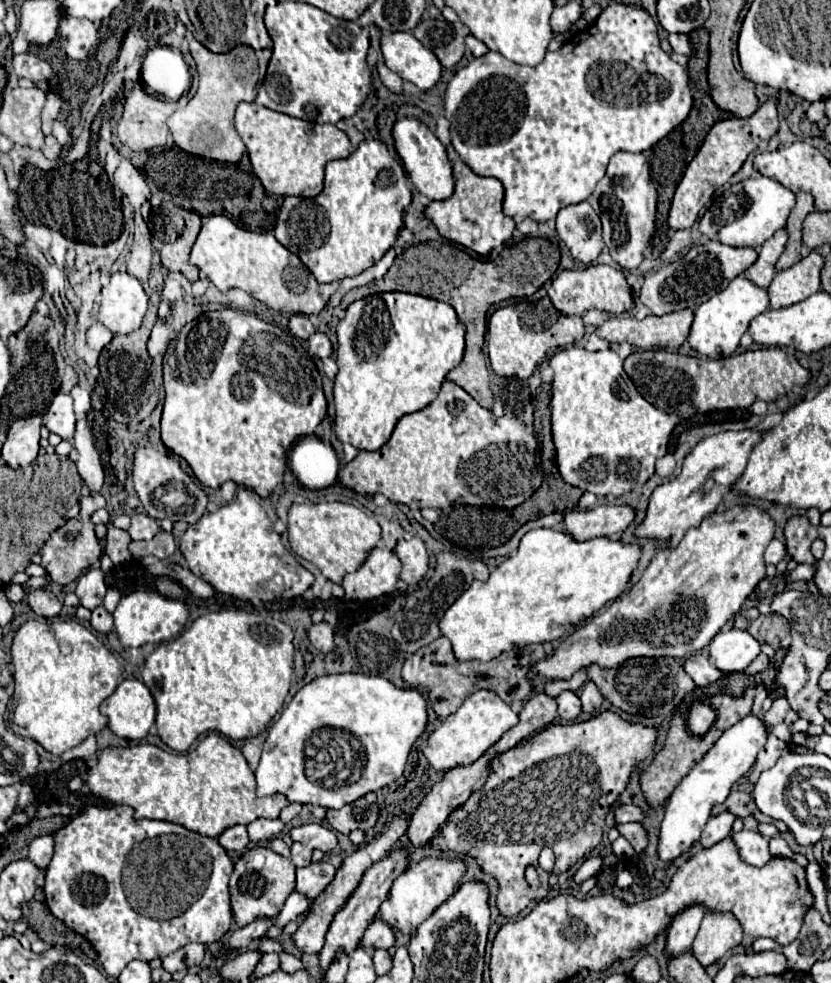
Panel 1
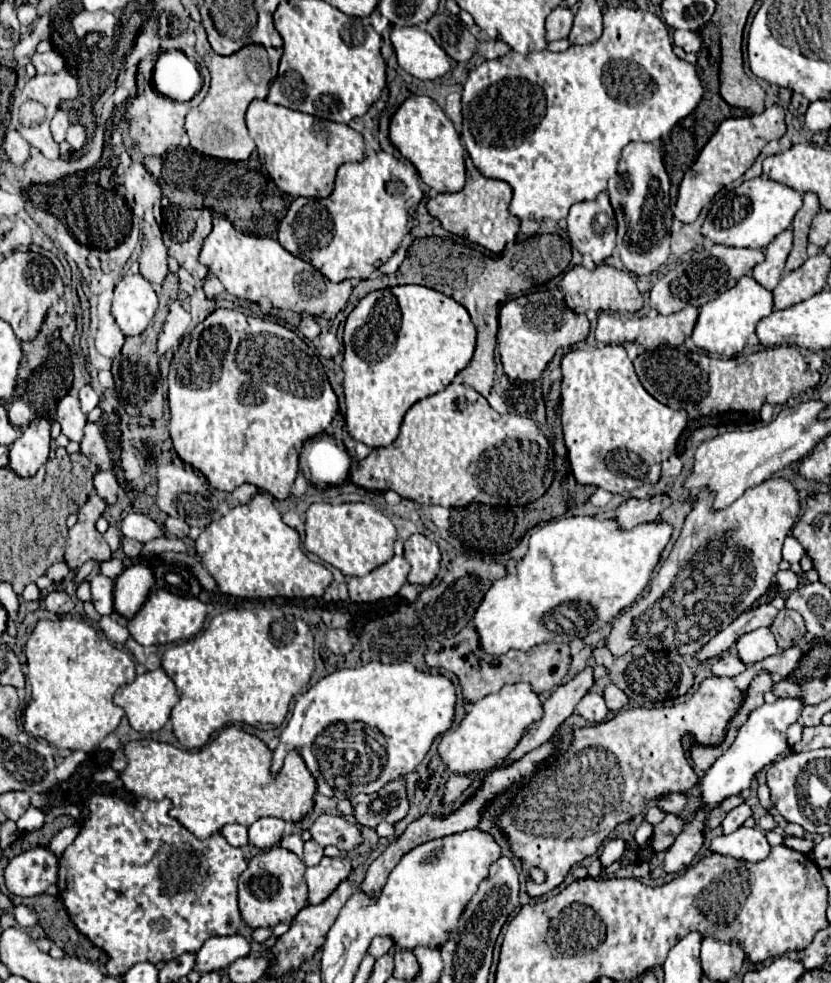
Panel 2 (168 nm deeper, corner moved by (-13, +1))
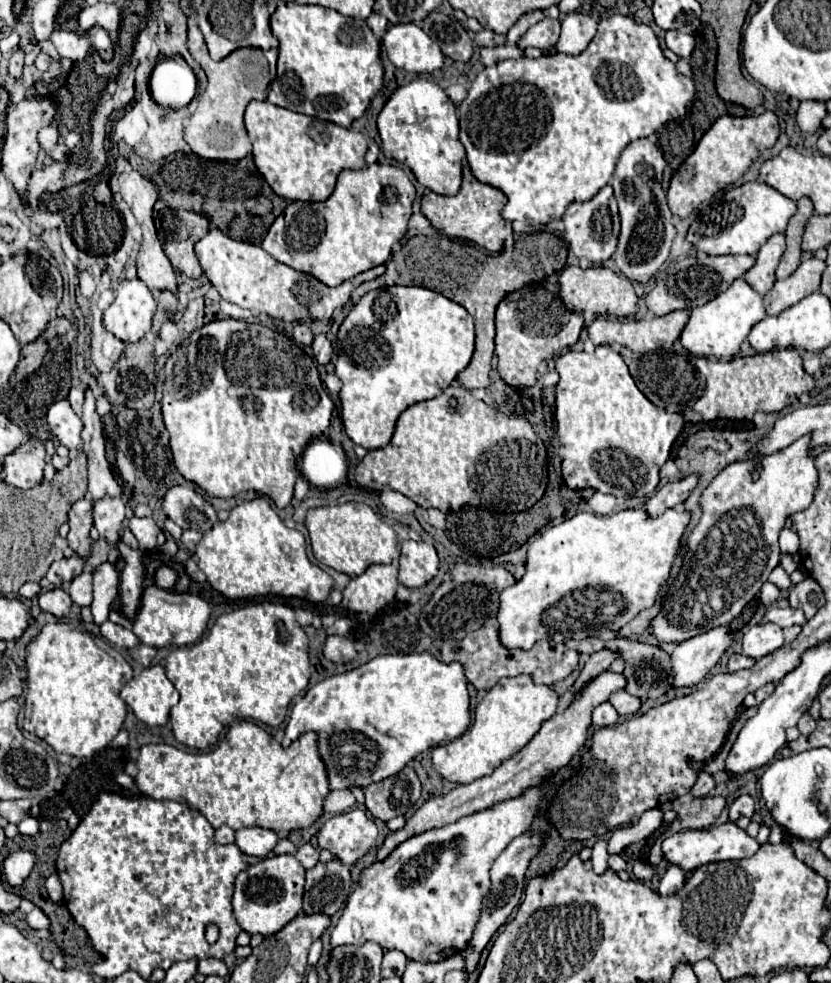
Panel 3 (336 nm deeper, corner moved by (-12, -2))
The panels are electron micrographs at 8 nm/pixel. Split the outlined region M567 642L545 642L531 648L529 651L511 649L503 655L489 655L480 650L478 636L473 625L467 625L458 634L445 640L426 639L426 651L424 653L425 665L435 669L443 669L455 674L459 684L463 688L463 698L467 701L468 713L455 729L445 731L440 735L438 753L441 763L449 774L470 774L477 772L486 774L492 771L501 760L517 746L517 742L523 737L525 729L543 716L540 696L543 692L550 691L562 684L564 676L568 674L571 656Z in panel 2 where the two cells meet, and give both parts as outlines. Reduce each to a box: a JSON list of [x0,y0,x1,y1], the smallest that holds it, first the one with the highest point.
[[424,625,571,705],[438,683,543,774]]

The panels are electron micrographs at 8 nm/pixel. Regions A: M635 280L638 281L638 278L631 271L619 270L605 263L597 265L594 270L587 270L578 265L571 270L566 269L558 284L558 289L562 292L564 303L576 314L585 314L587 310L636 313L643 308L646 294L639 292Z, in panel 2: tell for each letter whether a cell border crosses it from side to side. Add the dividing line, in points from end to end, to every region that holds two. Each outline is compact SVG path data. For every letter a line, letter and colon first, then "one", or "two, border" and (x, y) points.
A: one

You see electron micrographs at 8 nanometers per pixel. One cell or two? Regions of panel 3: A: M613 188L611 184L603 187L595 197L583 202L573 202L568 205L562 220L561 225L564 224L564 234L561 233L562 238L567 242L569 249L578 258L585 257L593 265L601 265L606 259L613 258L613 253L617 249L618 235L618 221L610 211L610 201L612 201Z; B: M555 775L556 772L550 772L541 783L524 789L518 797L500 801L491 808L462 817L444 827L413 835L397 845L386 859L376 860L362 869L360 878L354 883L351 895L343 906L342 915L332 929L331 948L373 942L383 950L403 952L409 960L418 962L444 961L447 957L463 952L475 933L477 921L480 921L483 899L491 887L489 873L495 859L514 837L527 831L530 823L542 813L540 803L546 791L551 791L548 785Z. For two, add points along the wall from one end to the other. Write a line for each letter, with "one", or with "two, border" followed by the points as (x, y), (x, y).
A: one
B: one

